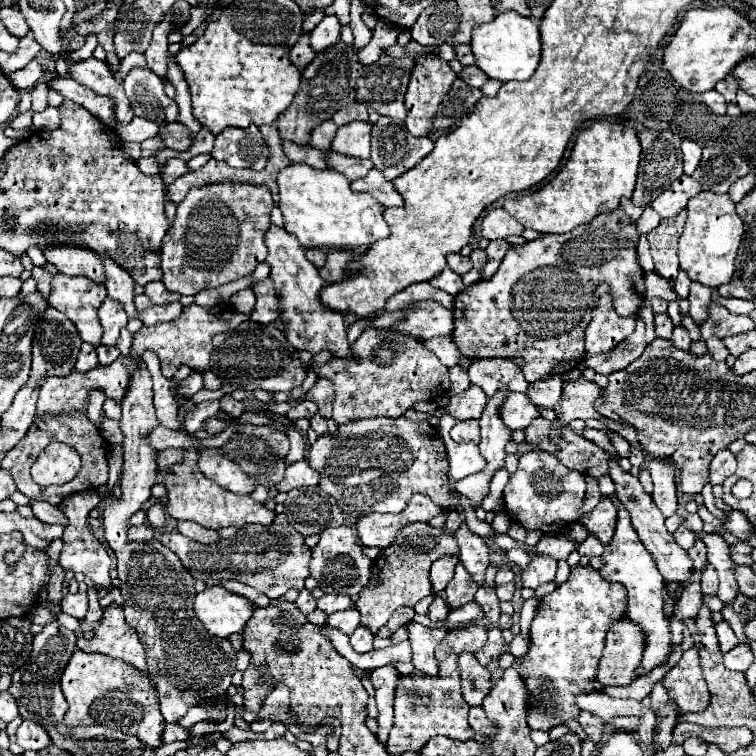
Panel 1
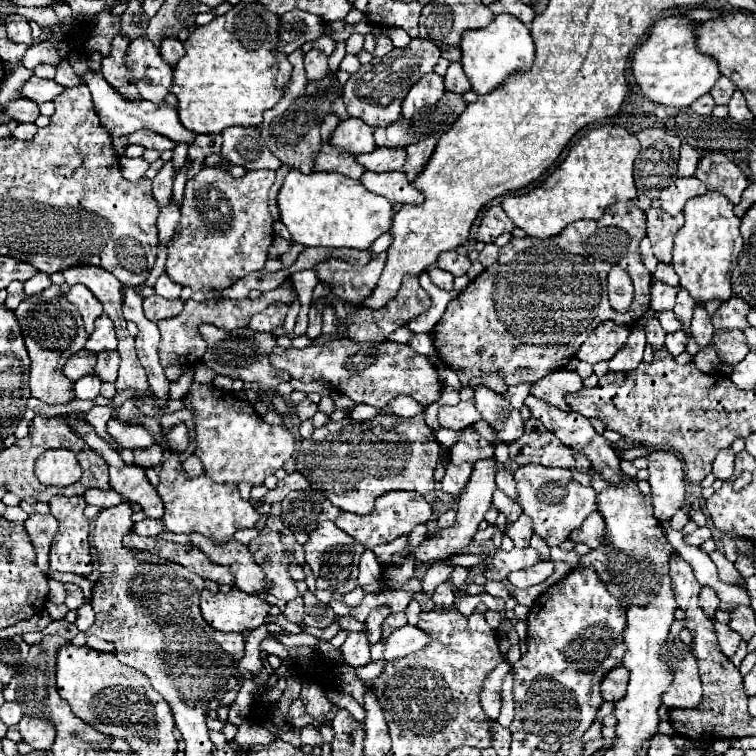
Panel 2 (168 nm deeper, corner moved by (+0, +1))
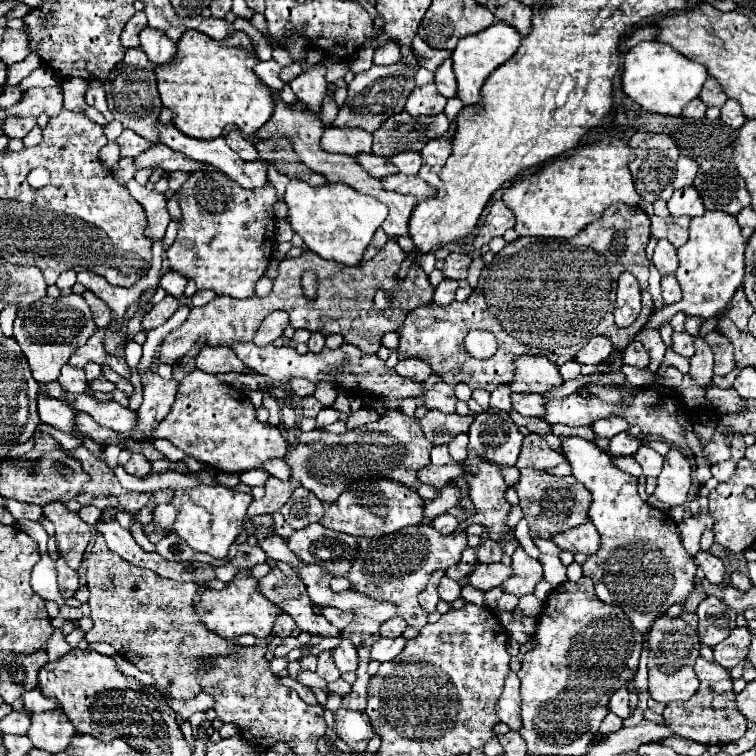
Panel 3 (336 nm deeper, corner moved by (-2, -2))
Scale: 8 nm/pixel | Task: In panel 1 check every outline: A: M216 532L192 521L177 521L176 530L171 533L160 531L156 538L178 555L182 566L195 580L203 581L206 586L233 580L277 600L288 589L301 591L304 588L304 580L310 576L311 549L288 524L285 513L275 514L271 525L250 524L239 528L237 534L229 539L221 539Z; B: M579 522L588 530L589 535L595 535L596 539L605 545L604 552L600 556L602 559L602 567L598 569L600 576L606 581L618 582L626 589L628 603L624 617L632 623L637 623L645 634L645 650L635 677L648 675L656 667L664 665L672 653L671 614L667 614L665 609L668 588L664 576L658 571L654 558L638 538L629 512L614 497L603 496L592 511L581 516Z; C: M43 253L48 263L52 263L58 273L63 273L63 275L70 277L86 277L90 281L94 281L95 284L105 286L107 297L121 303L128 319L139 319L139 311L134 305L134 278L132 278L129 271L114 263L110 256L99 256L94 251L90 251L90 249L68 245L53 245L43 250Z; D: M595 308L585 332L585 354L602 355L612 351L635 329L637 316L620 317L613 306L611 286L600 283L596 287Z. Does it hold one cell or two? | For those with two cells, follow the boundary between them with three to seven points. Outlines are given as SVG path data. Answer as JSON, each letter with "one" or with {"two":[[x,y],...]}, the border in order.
{"A":{"two":[[174,530],[198,542],[211,543],[221,539]]},"B":{"two":[[619,504],[616,510],[613,535],[605,546]]},"C":{"two":[[101,256],[102,270],[106,277],[105,285]]},"D":"one"}

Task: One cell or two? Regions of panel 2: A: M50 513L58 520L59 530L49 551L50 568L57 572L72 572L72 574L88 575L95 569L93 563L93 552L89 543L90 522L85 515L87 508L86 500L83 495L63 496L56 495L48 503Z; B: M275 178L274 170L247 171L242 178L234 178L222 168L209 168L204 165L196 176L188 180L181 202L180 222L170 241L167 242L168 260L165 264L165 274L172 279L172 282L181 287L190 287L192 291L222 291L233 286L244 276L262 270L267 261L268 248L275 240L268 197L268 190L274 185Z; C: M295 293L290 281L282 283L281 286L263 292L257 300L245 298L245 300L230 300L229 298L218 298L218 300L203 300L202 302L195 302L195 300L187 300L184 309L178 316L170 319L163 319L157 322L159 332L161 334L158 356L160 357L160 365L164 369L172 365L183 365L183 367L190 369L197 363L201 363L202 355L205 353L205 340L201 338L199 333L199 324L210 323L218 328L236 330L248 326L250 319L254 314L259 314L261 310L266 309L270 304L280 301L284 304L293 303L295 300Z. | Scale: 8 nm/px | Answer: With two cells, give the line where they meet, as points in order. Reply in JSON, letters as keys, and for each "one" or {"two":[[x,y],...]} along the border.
{"A":"one","B":"one","C":"one"}

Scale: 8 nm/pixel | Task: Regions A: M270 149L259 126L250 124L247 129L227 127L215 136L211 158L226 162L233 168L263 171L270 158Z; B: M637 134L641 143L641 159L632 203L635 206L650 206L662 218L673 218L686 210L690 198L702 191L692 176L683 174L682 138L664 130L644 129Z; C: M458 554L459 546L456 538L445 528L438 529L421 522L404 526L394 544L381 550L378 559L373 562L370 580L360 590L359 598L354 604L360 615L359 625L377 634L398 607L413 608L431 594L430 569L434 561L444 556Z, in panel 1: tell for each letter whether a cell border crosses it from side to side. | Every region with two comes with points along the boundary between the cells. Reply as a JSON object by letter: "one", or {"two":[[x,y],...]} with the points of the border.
{"A":"one","B":{"two":[[683,174],[676,178],[648,205]]},"C":"one"}

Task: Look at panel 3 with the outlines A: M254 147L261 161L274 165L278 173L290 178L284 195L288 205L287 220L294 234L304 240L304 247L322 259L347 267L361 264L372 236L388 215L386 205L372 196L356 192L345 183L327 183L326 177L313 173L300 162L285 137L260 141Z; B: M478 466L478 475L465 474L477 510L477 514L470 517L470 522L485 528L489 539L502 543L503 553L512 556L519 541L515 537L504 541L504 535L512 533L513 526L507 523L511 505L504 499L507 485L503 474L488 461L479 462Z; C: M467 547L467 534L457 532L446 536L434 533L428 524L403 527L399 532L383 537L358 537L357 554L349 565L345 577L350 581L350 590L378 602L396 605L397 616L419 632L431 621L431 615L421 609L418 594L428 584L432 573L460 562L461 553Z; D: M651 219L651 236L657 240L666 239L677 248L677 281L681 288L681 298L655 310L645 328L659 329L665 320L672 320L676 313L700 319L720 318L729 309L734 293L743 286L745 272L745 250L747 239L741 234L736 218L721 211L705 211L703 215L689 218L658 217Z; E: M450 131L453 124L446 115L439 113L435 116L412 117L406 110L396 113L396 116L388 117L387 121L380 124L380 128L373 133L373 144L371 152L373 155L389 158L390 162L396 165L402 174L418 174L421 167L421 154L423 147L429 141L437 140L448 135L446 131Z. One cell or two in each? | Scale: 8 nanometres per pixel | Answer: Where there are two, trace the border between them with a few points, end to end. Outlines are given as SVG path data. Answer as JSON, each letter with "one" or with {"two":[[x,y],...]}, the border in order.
{"A":{"two":[[290,179],[303,180],[311,186],[327,183]]},"B":"one","C":"one","D":{"two":[[691,218],[688,238],[677,248]]},"E":{"two":[[421,151],[403,150],[389,158]]}}

